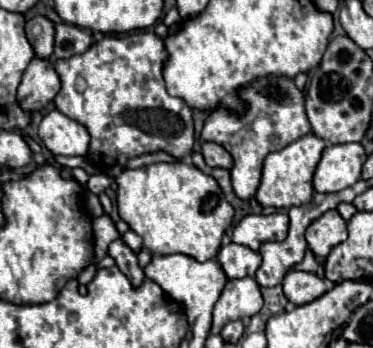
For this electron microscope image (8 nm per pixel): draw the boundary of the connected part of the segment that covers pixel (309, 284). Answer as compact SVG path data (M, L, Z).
M289 271L283 279L283 293L289 299L289 303L293 305L305 305L315 301L317 297L321 297L327 287L323 283L323 279L319 279L315 273L307 273L307 271Z

